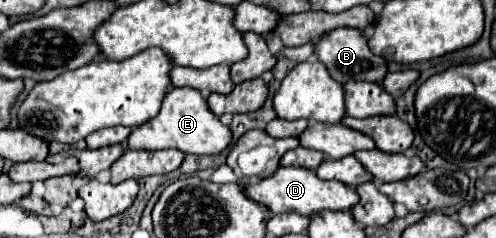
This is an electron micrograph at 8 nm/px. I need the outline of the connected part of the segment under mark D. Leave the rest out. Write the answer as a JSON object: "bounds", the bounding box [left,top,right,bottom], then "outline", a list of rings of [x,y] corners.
{"bounds":[244,168,358,216],"outline":[[[278,168],[272,176],[262,178],[260,182],[244,184],[244,194],[266,206],[272,214],[280,212],[298,212],[302,216],[314,216],[320,210],[350,210],[358,202],[358,194],[354,188],[344,186],[340,182],[326,182],[316,176],[316,172],[306,168]]]}

